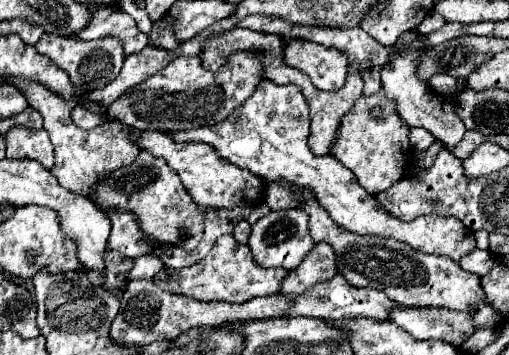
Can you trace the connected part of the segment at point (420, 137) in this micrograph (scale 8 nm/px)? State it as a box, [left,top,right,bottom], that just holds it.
[408,128,436,152]

